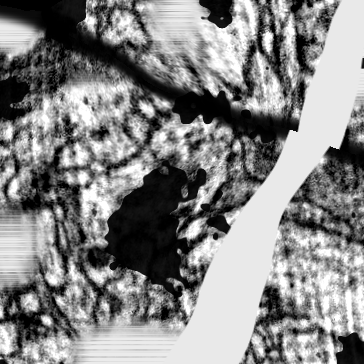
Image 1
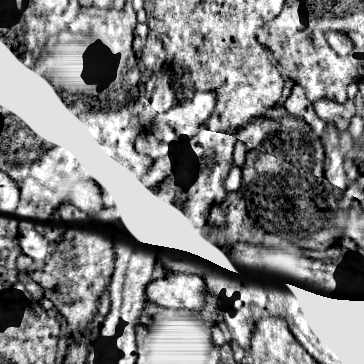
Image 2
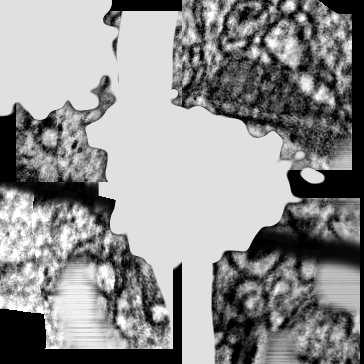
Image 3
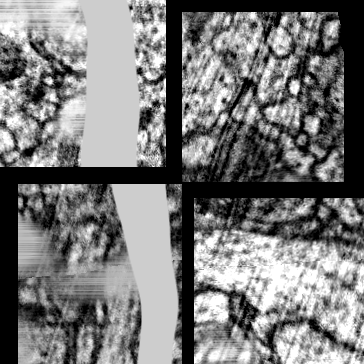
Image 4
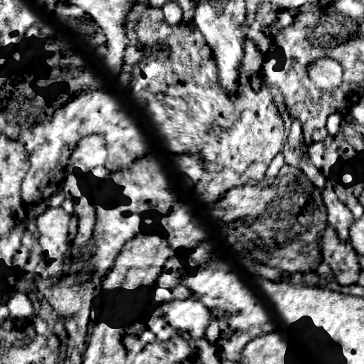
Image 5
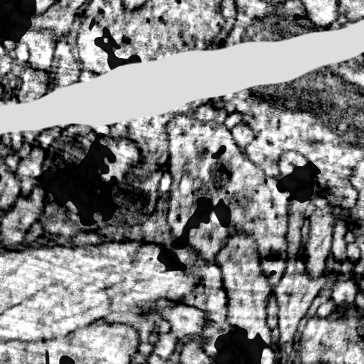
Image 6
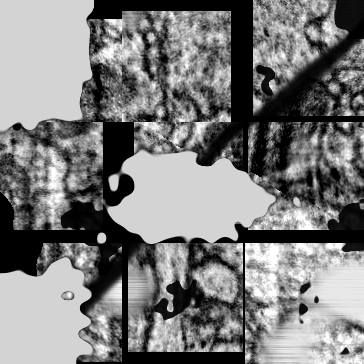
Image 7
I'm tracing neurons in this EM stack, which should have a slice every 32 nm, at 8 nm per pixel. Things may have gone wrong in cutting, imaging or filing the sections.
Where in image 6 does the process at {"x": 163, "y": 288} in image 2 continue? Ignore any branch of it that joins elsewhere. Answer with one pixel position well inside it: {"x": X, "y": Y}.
{"x": 185, "y": 321}

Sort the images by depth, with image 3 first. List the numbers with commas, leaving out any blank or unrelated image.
3, 1, 6, 5, 4, 7, 2

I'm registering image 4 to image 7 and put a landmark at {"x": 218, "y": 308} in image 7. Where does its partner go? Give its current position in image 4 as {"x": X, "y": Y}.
{"x": 206, "y": 332}

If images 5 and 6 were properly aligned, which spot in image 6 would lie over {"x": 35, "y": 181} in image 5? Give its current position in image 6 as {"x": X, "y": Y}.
{"x": 344, "y": 190}

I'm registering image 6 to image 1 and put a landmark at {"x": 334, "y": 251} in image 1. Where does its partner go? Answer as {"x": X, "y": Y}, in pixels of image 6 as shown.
{"x": 85, "y": 260}

